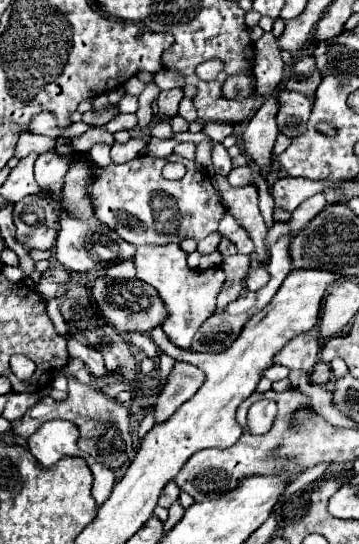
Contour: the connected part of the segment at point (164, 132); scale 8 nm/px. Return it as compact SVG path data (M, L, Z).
M160 120L160 122L156 122L156 124L150 126L150 134L156 136L156 138L170 138L174 132L172 132L172 128L170 128L168 122Z

